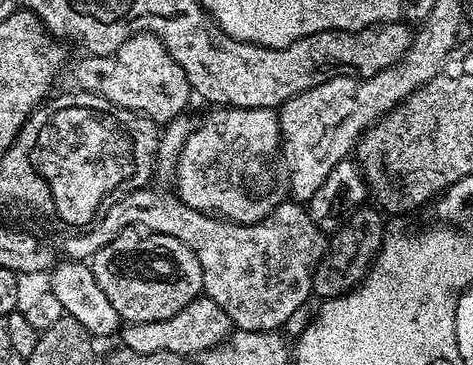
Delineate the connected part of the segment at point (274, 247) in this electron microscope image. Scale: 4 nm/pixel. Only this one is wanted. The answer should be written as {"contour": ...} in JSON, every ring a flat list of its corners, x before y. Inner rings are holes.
{"contour":[[149,186,141,187,138,191,127,190,108,209,106,216,89,231,67,234,62,247,66,250,67,260,89,260,104,245,108,245,121,231,131,230,132,224,142,222,143,230,155,235,176,237,200,261,202,270,202,290,208,298,216,301,224,313,228,313,231,324,240,331,278,331,285,328,292,316,299,314,306,303,306,298,312,295,312,277,322,256,326,254,327,236,312,221,309,210,294,201,283,201,278,204,268,217,258,223,232,223,217,215,206,215,182,202,177,194,165,195,162,191,150,191]]}

